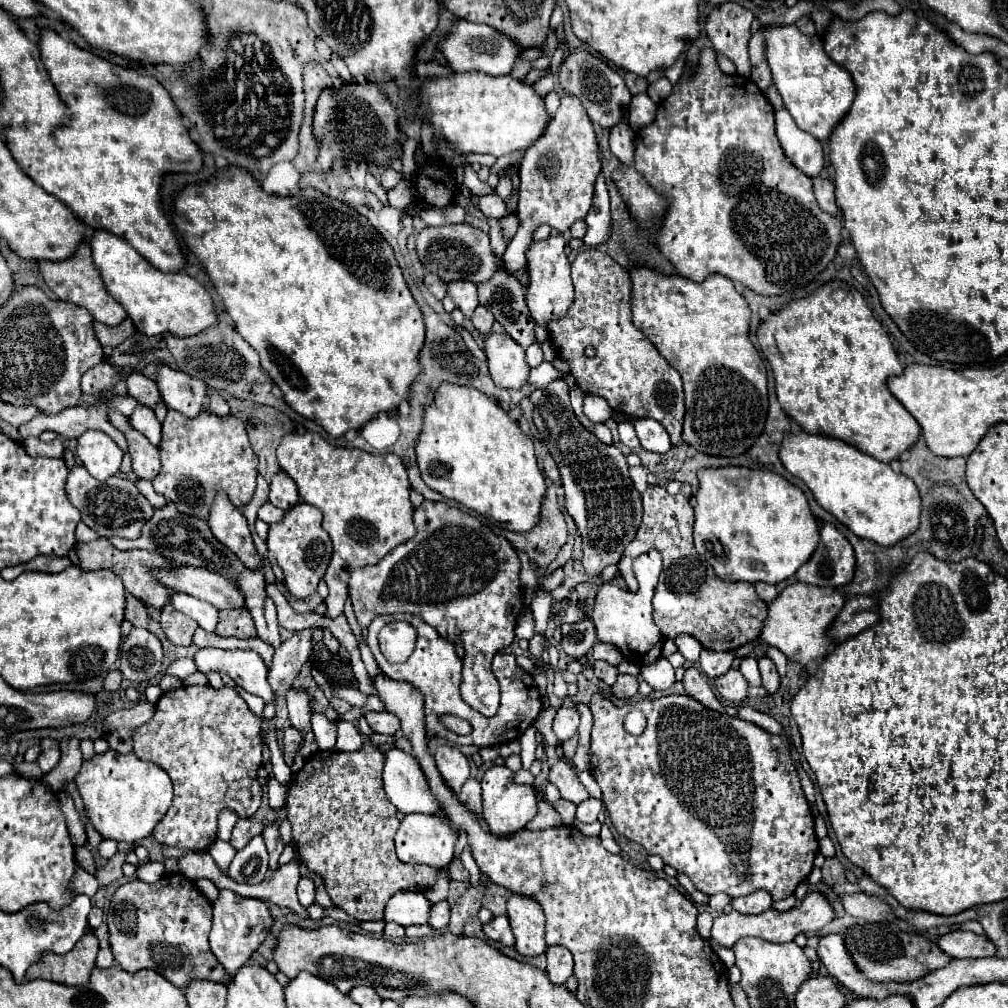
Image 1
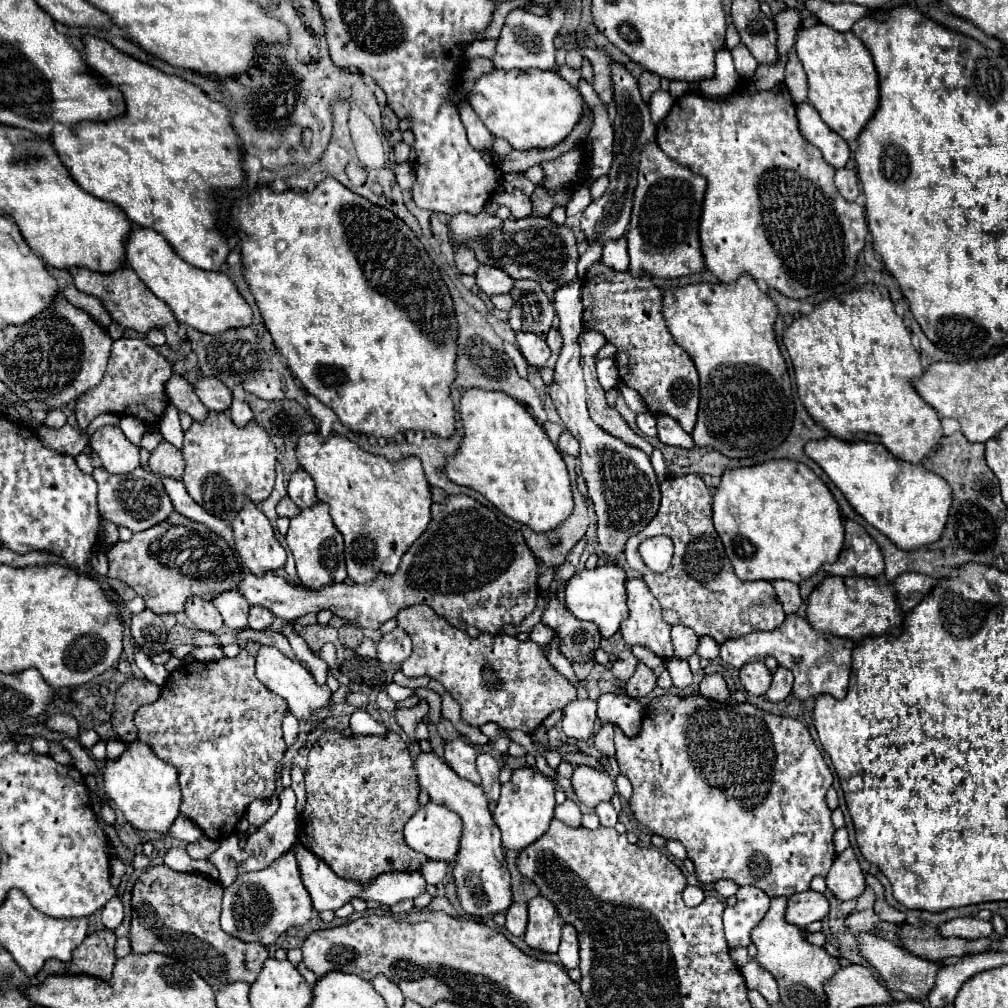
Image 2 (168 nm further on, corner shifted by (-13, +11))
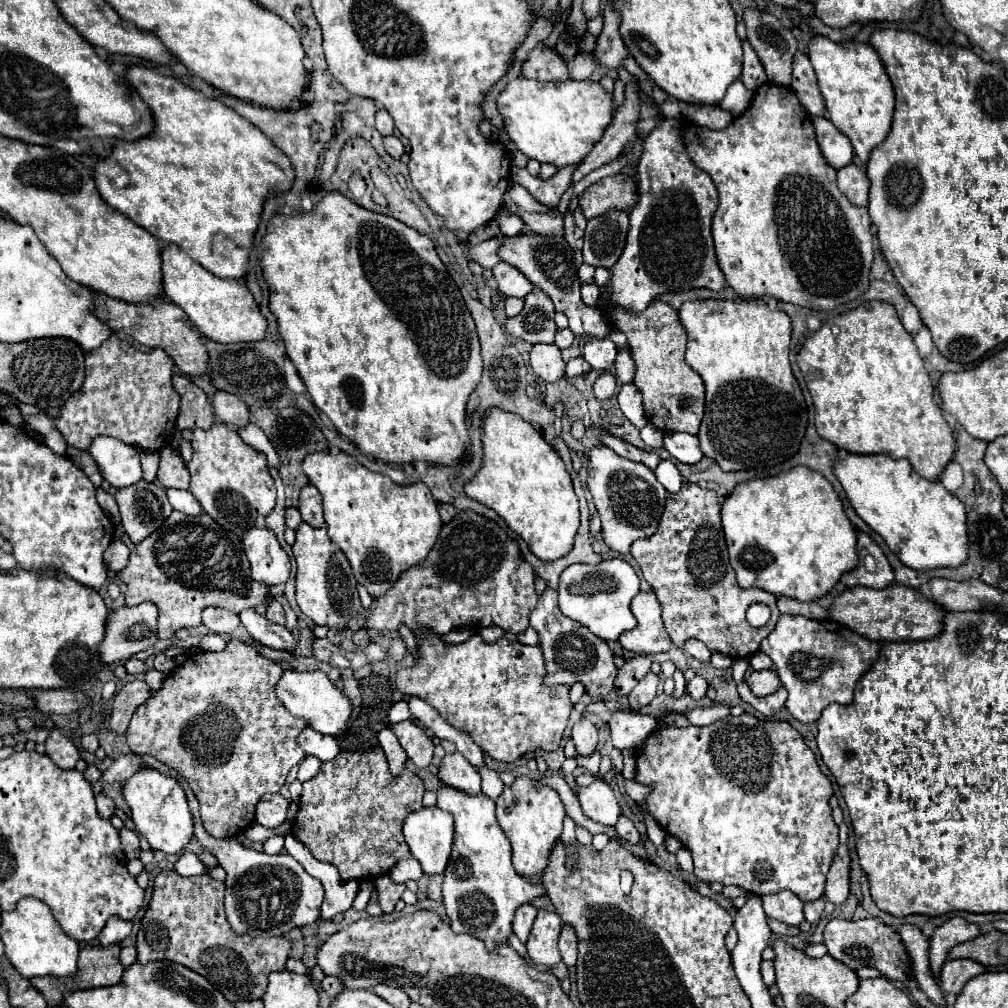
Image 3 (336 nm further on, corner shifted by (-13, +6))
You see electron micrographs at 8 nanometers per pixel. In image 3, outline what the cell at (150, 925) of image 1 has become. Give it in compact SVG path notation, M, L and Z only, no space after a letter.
M160 871L154 877L154 891L138 931L138 963L168 959L202 977L230 1001L260 999L272 971L282 971L288 959L286 937L236 937L224 915L224 883L200 877L182 877L176 871Z

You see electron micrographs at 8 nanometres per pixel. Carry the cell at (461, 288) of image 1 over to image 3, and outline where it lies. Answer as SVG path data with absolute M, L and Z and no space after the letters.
M498 263L492 269L492 275L494 275L498 291L502 295L526 297L532 291L532 283L516 267L510 267L508 263Z

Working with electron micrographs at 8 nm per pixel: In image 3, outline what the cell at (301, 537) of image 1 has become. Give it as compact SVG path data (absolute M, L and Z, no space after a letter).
M302 523L296 529L296 541L292 545L294 559L298 563L296 571L296 599L298 607L316 625L328 625L330 629L344 629L352 617L360 613L360 599L356 591L356 579L352 567L344 557L344 551L330 541L324 527L310 527Z

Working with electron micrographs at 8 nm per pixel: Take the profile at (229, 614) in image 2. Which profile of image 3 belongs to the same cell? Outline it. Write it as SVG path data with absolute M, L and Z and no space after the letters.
M244 609L244 613L240 613L238 617L240 617L240 623L246 627L246 631L250 633L250 637L254 637L266 647L290 651L296 645L296 639L286 627L270 623L264 615L256 613L254 609Z

